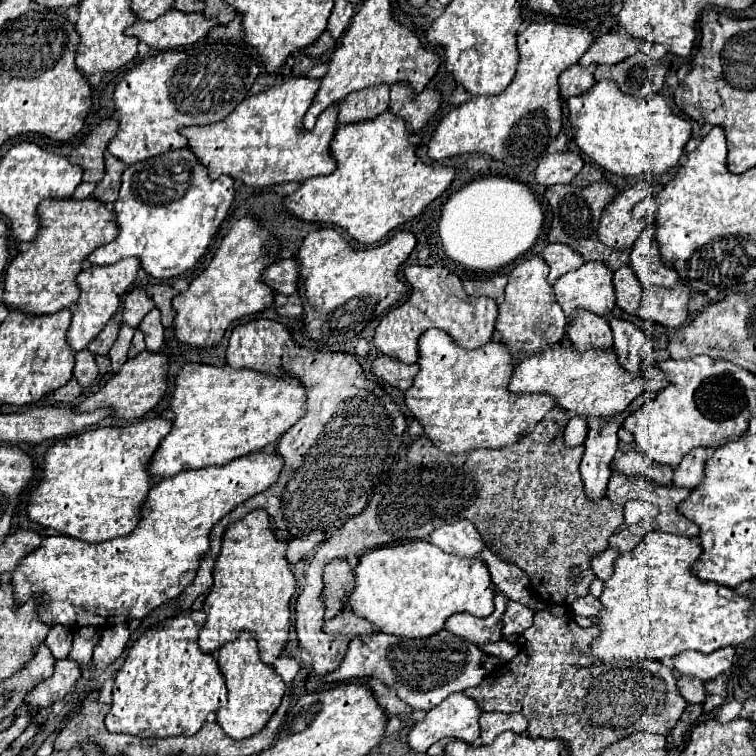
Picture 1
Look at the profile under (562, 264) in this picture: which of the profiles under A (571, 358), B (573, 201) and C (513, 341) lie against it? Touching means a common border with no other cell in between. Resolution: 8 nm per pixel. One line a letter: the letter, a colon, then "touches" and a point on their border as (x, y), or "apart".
A: apart
B: touches (570, 247)
C: touches (548, 269)

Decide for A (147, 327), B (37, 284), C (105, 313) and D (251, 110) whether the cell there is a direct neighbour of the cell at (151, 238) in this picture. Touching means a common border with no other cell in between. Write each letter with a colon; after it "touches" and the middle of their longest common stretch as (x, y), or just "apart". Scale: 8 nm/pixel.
A: apart
B: touches (110, 240)
C: touches (115, 262)
D: touches (206, 169)

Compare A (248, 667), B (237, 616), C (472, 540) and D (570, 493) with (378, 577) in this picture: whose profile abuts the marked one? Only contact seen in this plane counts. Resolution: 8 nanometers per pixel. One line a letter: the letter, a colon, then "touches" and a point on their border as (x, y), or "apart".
A: apart
B: apart
C: touches (452, 554)
D: touches (394, 545)

